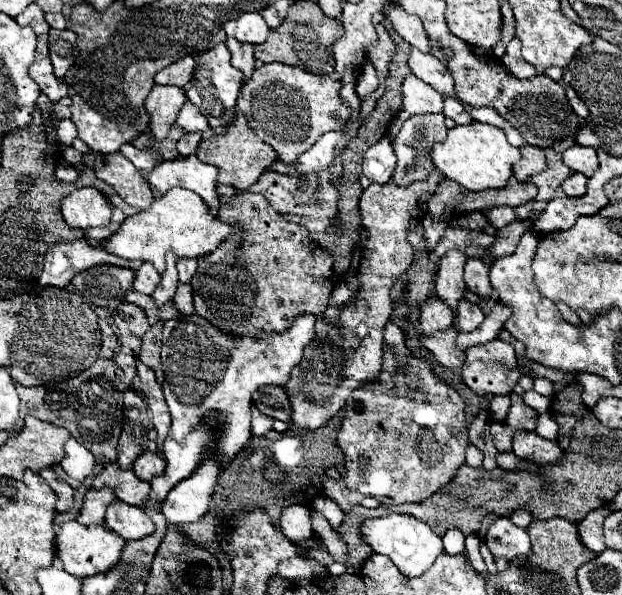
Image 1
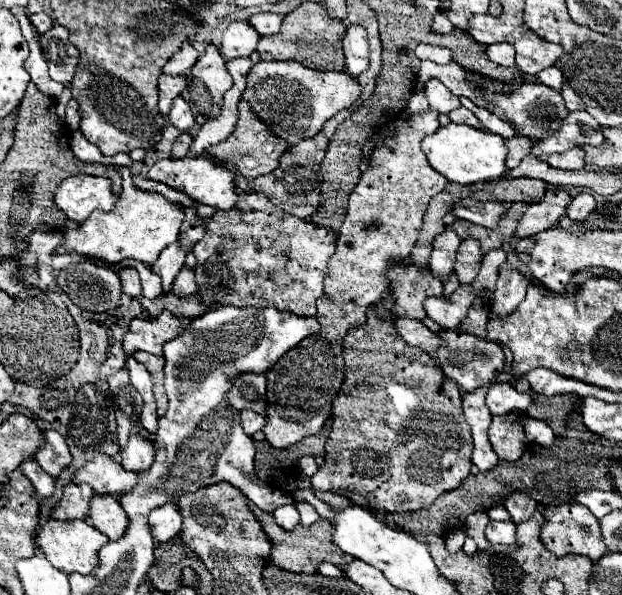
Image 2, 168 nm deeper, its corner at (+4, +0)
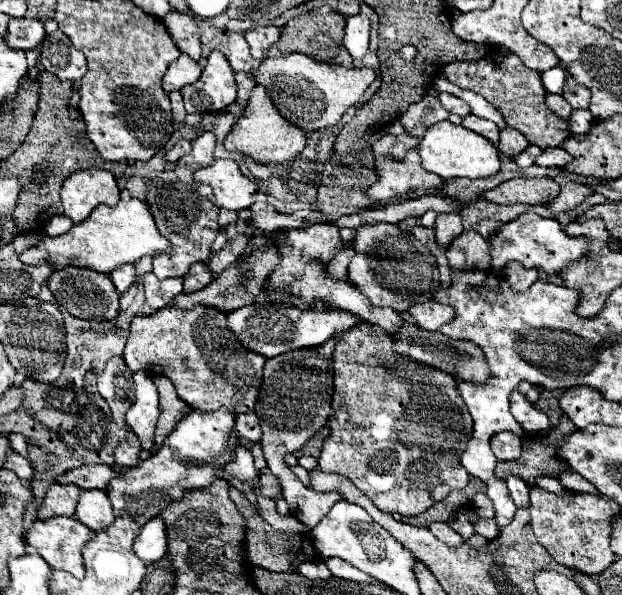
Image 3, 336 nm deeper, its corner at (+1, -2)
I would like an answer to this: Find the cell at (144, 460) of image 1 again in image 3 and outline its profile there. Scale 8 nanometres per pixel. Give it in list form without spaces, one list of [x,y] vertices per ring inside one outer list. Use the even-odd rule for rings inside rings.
[[[128,431],[126,437],[120,441],[120,445],[114,449],[116,465],[118,467],[132,467],[132,465],[136,465],[140,461],[138,453],[140,453],[140,441],[138,441],[138,437],[132,431]]]

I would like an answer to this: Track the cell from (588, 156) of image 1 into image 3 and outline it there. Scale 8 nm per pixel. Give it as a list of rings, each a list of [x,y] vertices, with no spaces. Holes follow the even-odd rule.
[[[554,147],[554,149],[544,149],[538,157],[536,157],[536,165],[540,167],[564,167],[572,161],[572,155],[568,155],[562,147]]]

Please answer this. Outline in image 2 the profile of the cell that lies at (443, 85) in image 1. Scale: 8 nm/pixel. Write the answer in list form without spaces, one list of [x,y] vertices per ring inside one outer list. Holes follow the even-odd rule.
[[[429,79],[425,83],[425,95],[431,109],[435,109],[437,113],[449,113],[459,107],[459,97],[449,93],[449,89],[445,89],[445,85],[439,79]]]

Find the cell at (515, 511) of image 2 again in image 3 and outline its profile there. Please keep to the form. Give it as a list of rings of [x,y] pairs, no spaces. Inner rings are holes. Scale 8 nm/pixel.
[[[508,475],[506,485],[508,485],[510,497],[516,503],[516,507],[518,509],[528,509],[528,491],[530,491],[530,487],[524,483],[524,479],[520,479],[516,475]]]

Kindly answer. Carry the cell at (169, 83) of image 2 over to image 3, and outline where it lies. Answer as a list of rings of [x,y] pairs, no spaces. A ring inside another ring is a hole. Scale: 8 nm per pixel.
[[[182,53],[174,63],[168,65],[168,71],[164,75],[164,91],[170,93],[174,89],[182,89],[184,85],[196,83],[202,75],[202,65],[196,63],[194,59],[190,59],[186,53]]]

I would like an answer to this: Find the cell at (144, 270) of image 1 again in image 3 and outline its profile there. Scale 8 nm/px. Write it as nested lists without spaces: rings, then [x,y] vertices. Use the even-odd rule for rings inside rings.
[[[132,263],[120,265],[120,267],[114,269],[108,277],[112,279],[114,287],[116,287],[120,293],[124,293],[124,291],[132,285],[132,281],[134,281],[134,265],[132,265]]]

